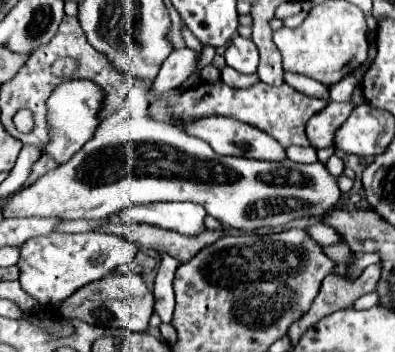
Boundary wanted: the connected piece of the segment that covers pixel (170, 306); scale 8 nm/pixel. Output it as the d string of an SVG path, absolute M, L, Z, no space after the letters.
M160 254L162 262L158 268L158 276L154 280L154 312L160 316L162 322L172 322L172 312L174 312L174 288L172 288L172 278L180 262L176 258L170 258L168 254Z

